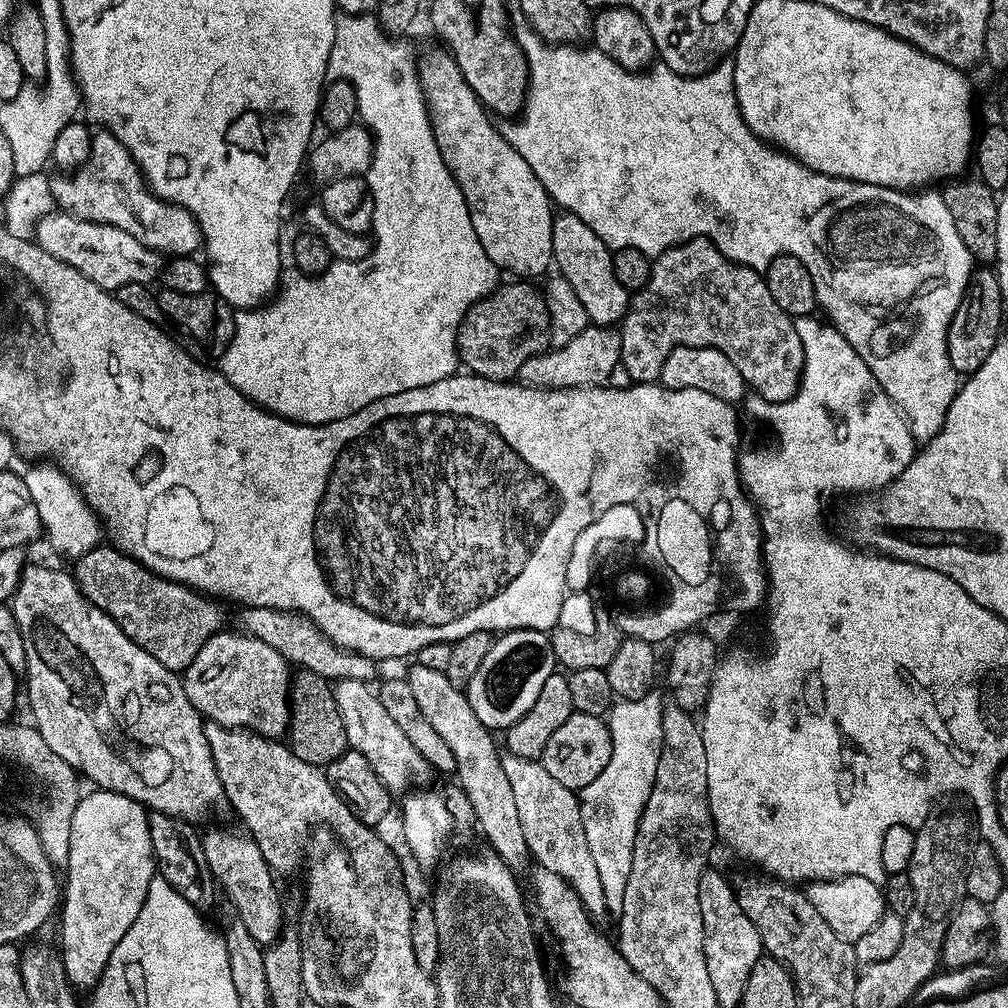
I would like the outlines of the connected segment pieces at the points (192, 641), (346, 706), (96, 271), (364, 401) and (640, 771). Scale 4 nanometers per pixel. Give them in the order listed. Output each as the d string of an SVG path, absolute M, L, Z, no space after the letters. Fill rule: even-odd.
M99 544L86 554L75 559L72 575L82 594L92 605L98 606L111 617L124 634L136 645L153 654L154 658L175 672L182 672L190 666L194 657L210 637L216 635L221 628L222 612L211 597L188 588L184 584L174 583L162 576L149 571L140 561L124 554L120 549L110 544Z
M363 680L335 681L336 705L338 714L342 714L342 726L346 726L348 747L351 751L362 754L366 762L370 762L374 774L378 774L389 792L407 793L415 785L412 784L415 780L424 780L430 775L430 769L422 754L414 750L414 742L410 742L410 738L406 738L406 733L398 727L398 722L390 718L390 713L386 706L382 706L379 695L368 688L371 687Z
M63 210L52 211L48 216L41 218L36 226L34 240L40 245L40 249L46 250L46 254L50 254L55 260L61 260L74 266L79 270L81 276L90 278L90 282L109 290L115 290L127 284L151 285L152 279L155 276L157 279L164 268L161 253L142 246L142 242L138 242L138 238L126 234L126 230L118 230L118 226L83 220L77 216L71 216L69 212Z
M345 12L337 15L335 38L336 42L331 44L331 54L327 60L325 81L332 83L338 80L348 80L352 83L356 91L356 111L359 119L374 137L372 165L368 167L366 173L374 202L374 214L372 215L374 233L376 232L374 247L364 260L333 259L332 265L322 275L307 277L300 274L295 277L297 280L285 279L282 287L271 297L267 306L237 311L234 338L230 342L230 346L218 358L218 370L247 400L251 400L265 412L281 416L284 420L291 420L297 426L327 426L330 422L342 420L350 414L358 414L358 410L370 406L370 402L378 402L378 398L390 398L390 394L402 394L402 390L414 390L414 386L430 386L430 382L453 379L457 375L460 364L456 339L460 324L467 312L479 300L483 300L490 291L488 252L482 250L480 244L472 243L470 210L466 206L458 182L442 158L436 135L432 133L432 120L428 116L428 104L424 101L424 87L420 85L418 55L416 56L415 50L404 41L404 38L393 38L379 27L377 17L372 14L355 16Z
M656 694L613 703L606 716L612 739L610 762L606 762L606 770L602 770L590 786L578 792L586 842L590 846L590 854L594 854L594 866L598 866L598 878L602 878L602 894L606 894L608 911L612 914L619 914L622 910L622 894L626 894L626 878L630 878L632 869L636 824L646 806L646 798L650 798L658 758L664 748L664 710L665 705L660 704Z

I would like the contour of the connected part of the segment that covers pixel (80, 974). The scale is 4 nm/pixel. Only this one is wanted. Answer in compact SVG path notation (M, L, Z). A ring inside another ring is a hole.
M96 788L91 791L85 791L81 795L80 801L74 806L74 818L70 818L70 854L68 855L68 867L66 869L68 877L63 877L62 880L62 903L58 908L58 920L60 916L60 946L58 945L58 953L64 964L65 978L71 987L76 990L79 990L78 988L85 988L85 990L95 988L100 980L100 975L103 974L110 962L110 954L114 954L114 946L118 946L118 942L122 942L122 934L126 934L126 930L130 930L130 926L134 926L134 918L138 918L138 910L142 910L142 906L146 902L150 882L157 875L154 846L150 844L149 809L126 794L118 794L105 788Z

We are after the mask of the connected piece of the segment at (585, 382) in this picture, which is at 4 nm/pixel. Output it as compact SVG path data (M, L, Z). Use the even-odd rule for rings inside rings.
M589 326L566 347L545 350L539 356L522 362L518 380L529 388L559 388L562 382L566 382L569 388L590 388L607 385L612 371L620 367L619 331L612 326Z

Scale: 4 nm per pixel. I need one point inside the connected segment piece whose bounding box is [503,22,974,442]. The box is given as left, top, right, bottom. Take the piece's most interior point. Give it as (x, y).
(648, 159)

